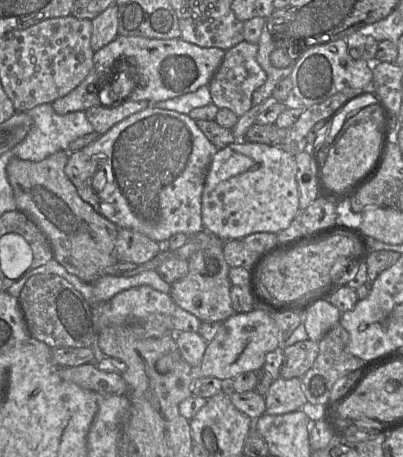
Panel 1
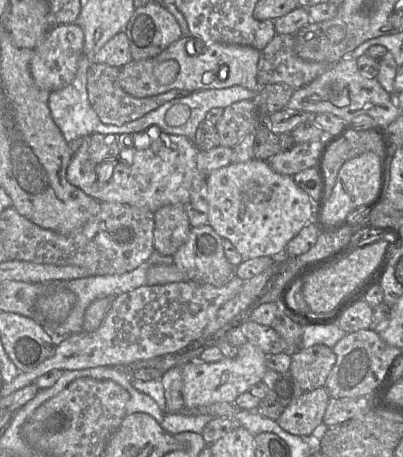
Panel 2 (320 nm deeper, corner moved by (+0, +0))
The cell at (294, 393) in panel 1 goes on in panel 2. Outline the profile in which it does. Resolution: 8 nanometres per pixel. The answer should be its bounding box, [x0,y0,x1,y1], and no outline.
[276,387,331,436]

